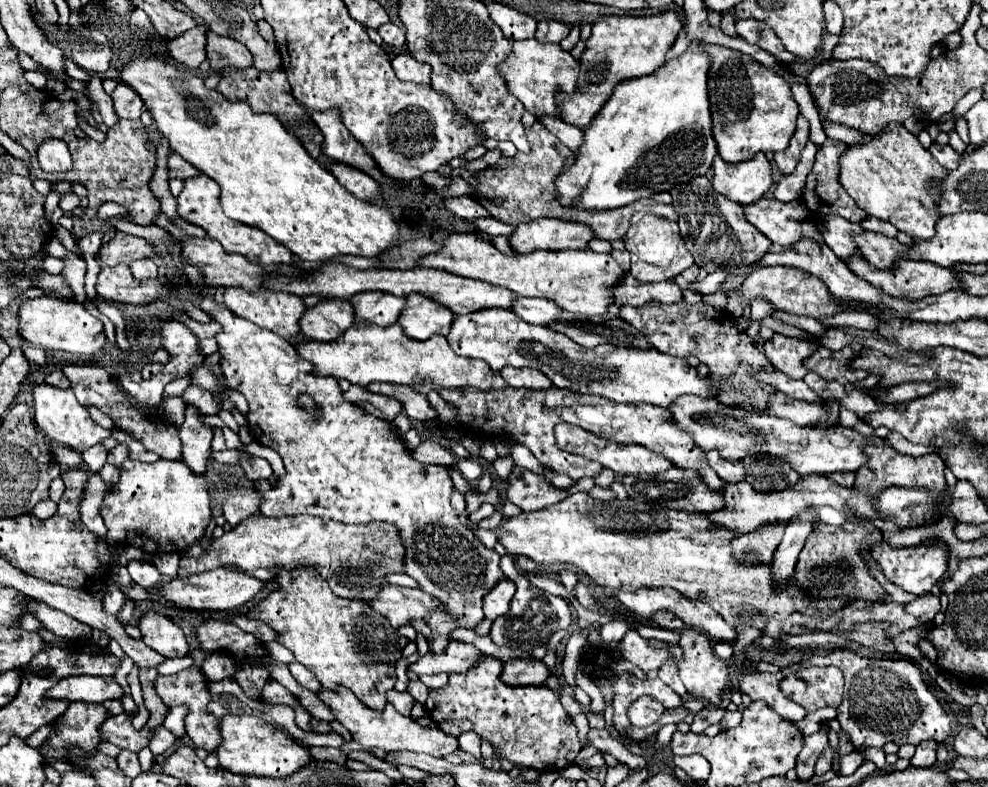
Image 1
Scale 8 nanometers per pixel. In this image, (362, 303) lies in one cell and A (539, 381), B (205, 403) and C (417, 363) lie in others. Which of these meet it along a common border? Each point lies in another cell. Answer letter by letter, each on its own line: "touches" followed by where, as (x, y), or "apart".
A: apart
B: apart
C: touches (377, 324)

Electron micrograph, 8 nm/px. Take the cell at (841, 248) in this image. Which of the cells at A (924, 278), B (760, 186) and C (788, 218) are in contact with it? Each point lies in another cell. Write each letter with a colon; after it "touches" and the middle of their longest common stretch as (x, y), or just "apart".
A: touches (853, 256)
B: apart
C: touches (819, 229)

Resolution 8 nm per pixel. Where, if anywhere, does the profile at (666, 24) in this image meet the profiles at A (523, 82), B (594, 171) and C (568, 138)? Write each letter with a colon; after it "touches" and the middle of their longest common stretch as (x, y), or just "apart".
A: touches (567, 93)
B: touches (615, 87)
C: touches (568, 123)

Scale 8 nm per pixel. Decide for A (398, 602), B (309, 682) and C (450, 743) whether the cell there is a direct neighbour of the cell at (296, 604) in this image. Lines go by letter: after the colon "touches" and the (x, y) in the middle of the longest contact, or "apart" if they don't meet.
A: touches (382, 615)
B: touches (309, 670)
C: touches (354, 695)

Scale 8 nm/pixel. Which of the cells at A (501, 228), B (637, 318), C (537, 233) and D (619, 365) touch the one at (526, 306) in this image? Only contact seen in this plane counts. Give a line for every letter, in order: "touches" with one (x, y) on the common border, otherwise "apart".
A: apart
B: apart
C: apart
D: touches (526, 320)

